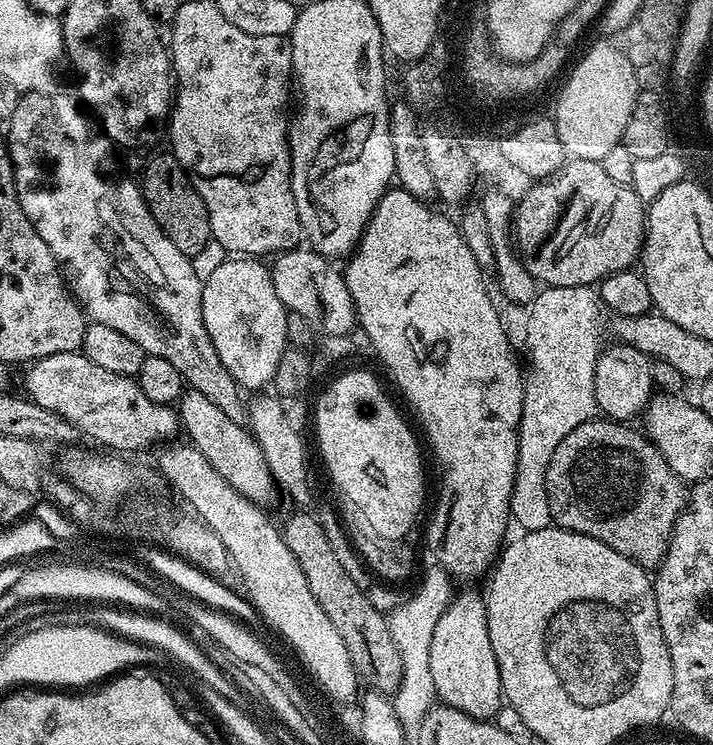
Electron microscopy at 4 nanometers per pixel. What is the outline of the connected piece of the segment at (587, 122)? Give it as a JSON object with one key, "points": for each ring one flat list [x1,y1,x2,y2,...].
{"points":[[612,44,594,45,577,62,556,100,554,119,565,153,578,160,606,158,607,152,624,139,637,91,633,61,628,61]]}

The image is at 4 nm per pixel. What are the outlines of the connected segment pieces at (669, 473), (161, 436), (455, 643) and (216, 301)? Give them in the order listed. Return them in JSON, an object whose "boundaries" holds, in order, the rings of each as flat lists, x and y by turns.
{"boundaries":[[[593,418,582,422,577,429,571,430,570,434,567,434,566,438,563,438,562,442,558,443,546,469,546,492,549,495,550,514,555,527,565,528,578,534,586,534,590,538,598,538,598,542,610,546,610,550,618,550,618,554,630,558,635,564,642,566,645,570,659,569,660,564,664,561,664,555,672,541,672,531,676,525,676,519,683,512,684,505,688,503,690,495,685,481,676,476,674,470,670,470,666,458,662,458,662,454,652,445,652,441,648,439,643,431,637,430,635,432,632,426,629,426,627,423,607,418]],[[83,351,50,354,41,360,32,361,25,372,28,373,24,376,23,391,29,400,38,402,38,406,46,406,46,410,54,410,54,414,62,414,62,418,66,418,66,422,73,424,85,437,89,436,90,439,105,444,108,447,105,449,113,453,140,452,151,444,160,446,171,441,176,431,181,431,182,425,175,407,152,402,150,398,146,398,146,394,142,394,142,386,133,377,102,370,102,366,90,362]],[[457,591,453,595,445,613,438,620,434,636,430,641,430,673,434,678,436,700,448,704,454,710,462,710,462,714,473,716,476,720,488,720,501,711,502,689,500,687,500,671,494,658,494,646,490,646,490,630,488,629,488,606,483,595,476,592]],[[224,258,209,276,203,277,202,283,202,322,206,322,206,334,222,358,222,366,235,378,241,389,268,388,278,370,278,358,282,358,284,349,289,347,288,315,282,298,274,294,272,273,267,263,256,258]]]}

